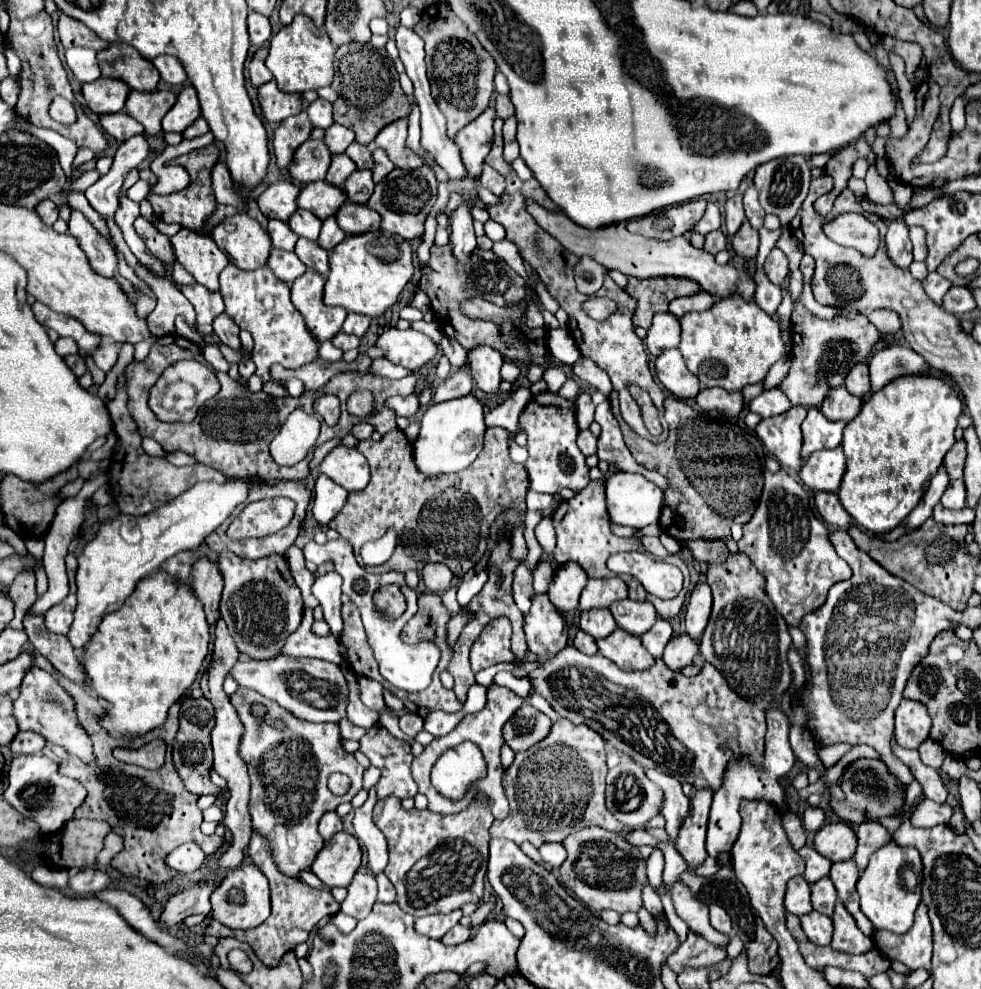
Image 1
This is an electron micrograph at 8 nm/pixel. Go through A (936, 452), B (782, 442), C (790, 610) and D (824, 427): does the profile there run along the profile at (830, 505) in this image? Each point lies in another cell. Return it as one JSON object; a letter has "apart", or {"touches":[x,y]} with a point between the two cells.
{"A":{"touches":[845,508]},"B":"apart","C":{"touches":[817,513]},"D":"apart"}

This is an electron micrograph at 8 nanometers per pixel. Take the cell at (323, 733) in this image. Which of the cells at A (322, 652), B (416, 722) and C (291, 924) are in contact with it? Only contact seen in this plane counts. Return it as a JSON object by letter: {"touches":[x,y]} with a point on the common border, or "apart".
{"A":"apart","B":"apart","C":{"touches":[272,857]}}

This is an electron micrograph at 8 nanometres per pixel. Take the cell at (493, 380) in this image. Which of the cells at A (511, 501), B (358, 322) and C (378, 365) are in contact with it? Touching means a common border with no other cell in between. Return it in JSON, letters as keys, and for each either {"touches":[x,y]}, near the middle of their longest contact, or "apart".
{"A":"apart","B":"apart","C":"apart"}

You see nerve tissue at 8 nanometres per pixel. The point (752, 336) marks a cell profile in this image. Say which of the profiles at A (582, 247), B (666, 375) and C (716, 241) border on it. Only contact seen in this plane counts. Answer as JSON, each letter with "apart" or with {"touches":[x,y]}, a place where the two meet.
{"A":{"touches":[743,297]},"B":{"touches":[689,369]},"C":"apart"}

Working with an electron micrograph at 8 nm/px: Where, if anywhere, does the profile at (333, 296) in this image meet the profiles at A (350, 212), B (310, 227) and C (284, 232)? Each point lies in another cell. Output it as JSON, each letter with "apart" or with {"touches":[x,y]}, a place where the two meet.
{"A":{"touches":[363,233]},"B":"apart","C":"apart"}

